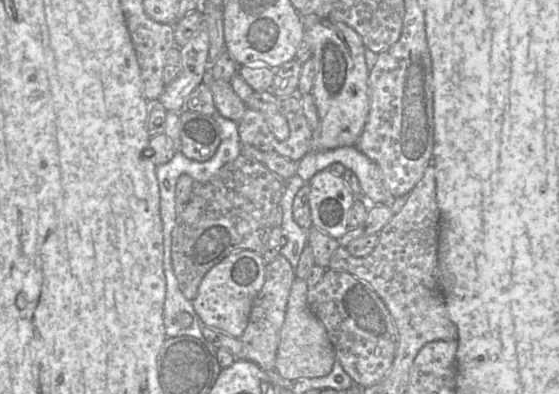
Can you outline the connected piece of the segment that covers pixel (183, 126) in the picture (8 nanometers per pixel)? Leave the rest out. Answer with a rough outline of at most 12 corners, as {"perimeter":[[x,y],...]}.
{"perimeter":[[182,111],[179,151],[209,160],[221,142],[210,115]]}

